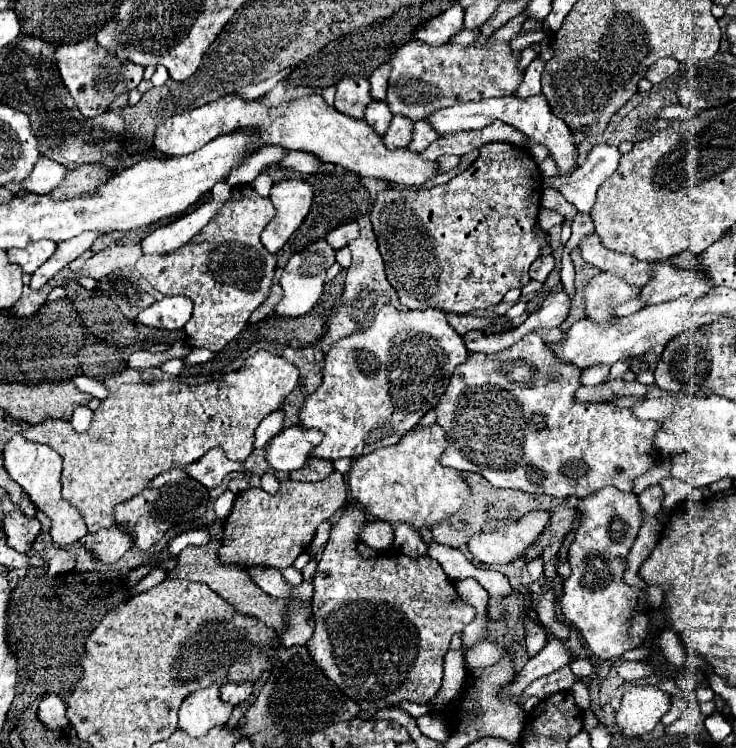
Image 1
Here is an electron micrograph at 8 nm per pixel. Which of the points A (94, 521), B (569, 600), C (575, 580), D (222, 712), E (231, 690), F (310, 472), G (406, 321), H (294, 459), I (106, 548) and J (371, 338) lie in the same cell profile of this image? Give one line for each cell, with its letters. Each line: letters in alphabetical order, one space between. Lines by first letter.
A
B C
D
E
F
G J
H
I

